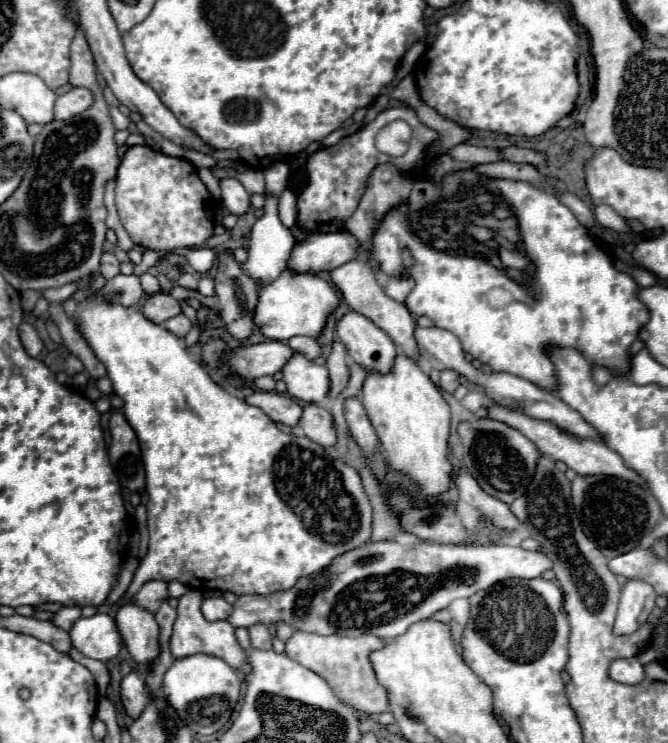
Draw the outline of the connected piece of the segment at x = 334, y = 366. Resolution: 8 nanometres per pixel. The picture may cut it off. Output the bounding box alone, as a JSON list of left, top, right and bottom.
[325,341,349,397]

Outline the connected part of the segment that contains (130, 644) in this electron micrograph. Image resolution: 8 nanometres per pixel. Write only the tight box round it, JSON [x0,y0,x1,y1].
[115,601,159,673]

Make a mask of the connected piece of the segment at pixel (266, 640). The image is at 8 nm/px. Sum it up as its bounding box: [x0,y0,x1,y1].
[249,623,271,649]

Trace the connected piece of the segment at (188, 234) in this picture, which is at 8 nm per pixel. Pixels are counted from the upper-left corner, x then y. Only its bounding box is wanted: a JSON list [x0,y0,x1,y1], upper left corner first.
[115,145,213,249]

